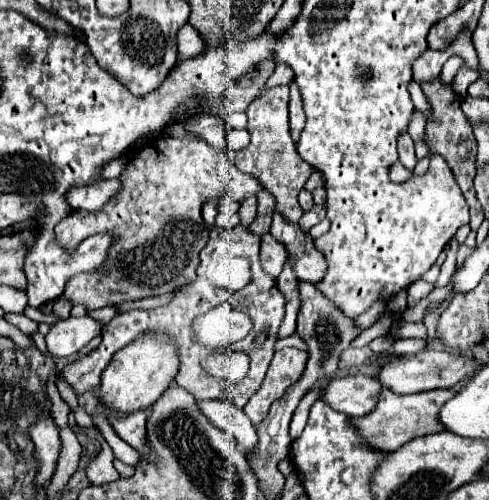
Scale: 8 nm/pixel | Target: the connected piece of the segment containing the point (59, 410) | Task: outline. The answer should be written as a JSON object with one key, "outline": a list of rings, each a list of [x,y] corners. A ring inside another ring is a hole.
{"outline":[[[51,379],[45,383],[45,387],[46,394],[52,403],[51,416],[59,428],[59,433],[61,433],[63,427],[69,427],[68,414],[71,410],[67,403],[61,398],[55,383]]]}

